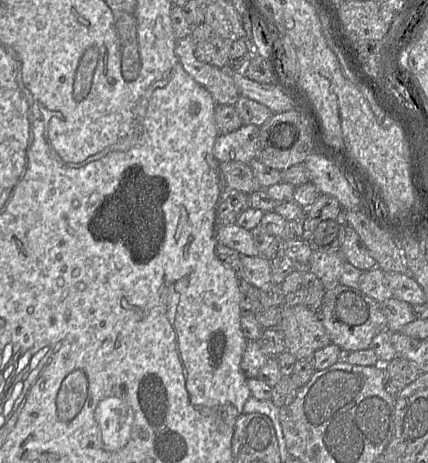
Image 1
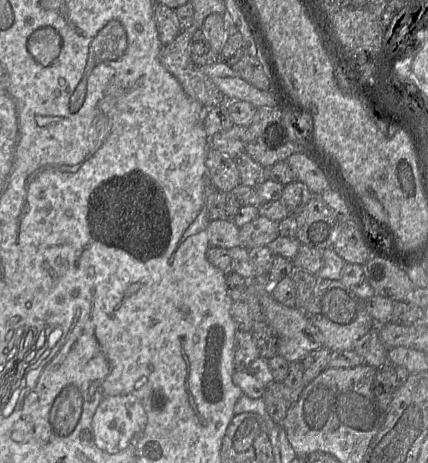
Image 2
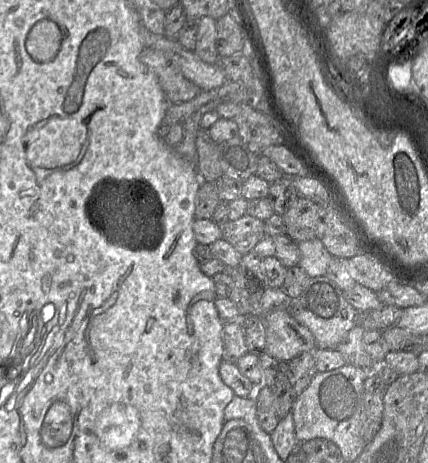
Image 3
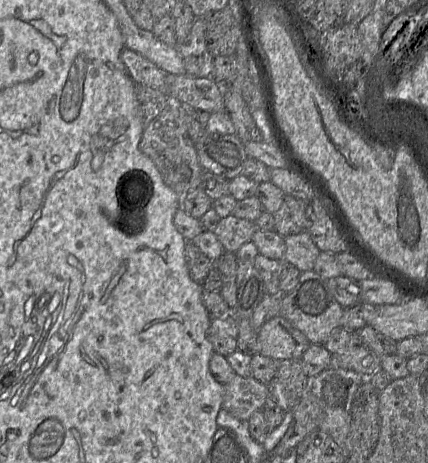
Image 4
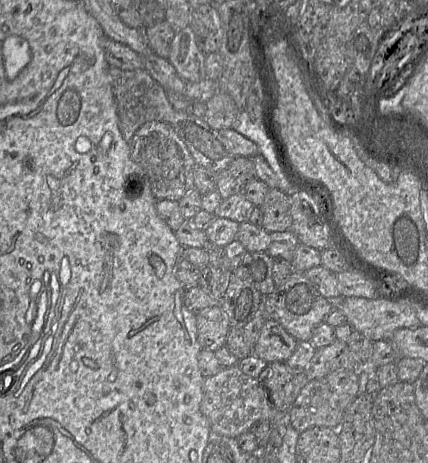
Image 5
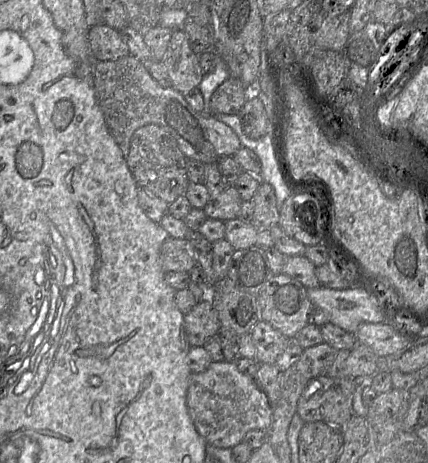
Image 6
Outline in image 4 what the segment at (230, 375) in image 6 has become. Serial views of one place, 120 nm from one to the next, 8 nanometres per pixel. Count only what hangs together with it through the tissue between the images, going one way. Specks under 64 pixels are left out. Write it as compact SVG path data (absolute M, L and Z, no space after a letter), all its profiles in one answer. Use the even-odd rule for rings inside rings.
M235 375L224 386L222 408L235 418L248 421L251 415L263 408L268 396L268 384L254 377Z

